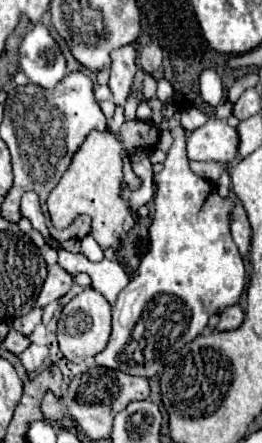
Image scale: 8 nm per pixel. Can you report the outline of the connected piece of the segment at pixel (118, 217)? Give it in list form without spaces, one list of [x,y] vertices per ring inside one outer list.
[[[179,112],[169,118],[161,118],[161,124],[145,122],[145,120],[125,120],[119,136],[115,136],[109,128],[105,132],[91,132],[73,162],[61,176],[59,184],[47,196],[47,208],[51,216],[51,224],[55,228],[67,228],[75,214],[89,214],[91,216],[91,236],[97,240],[101,248],[115,248],[123,234],[123,222],[129,214],[129,200],[123,190],[123,154],[133,156],[135,150],[153,150],[159,142],[163,130],[173,130],[179,126]]]

